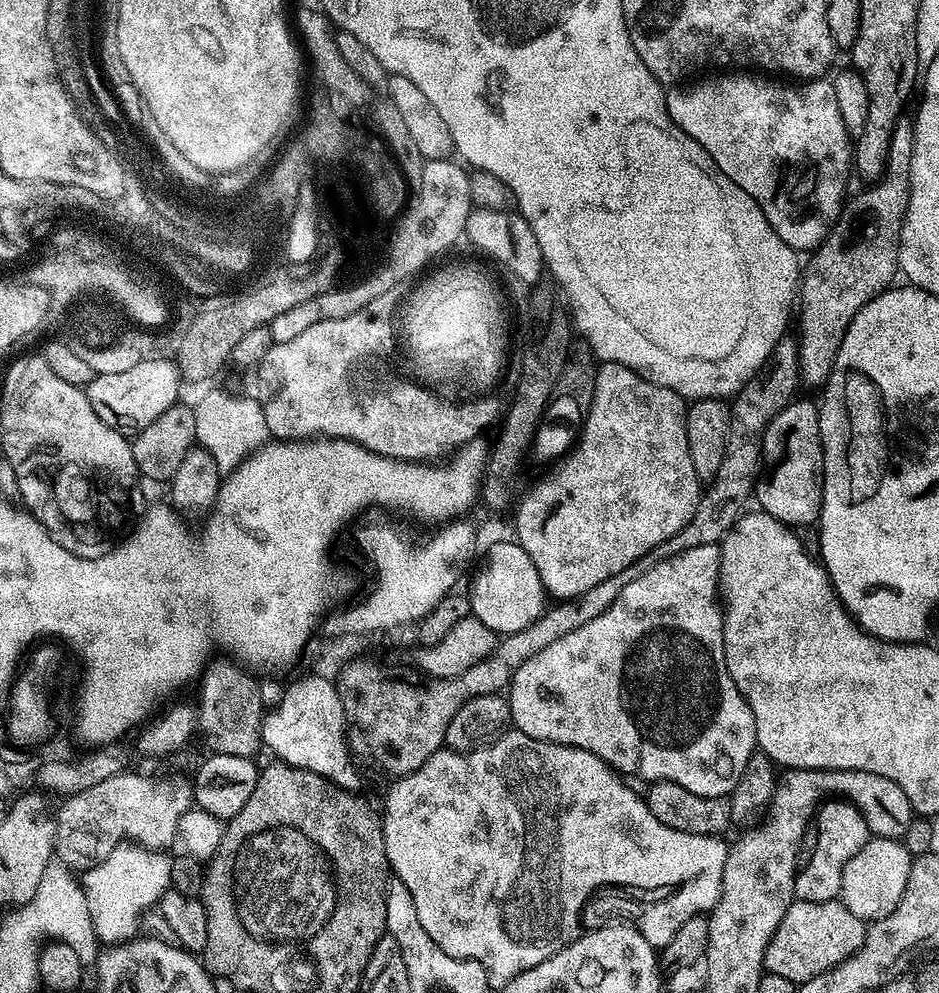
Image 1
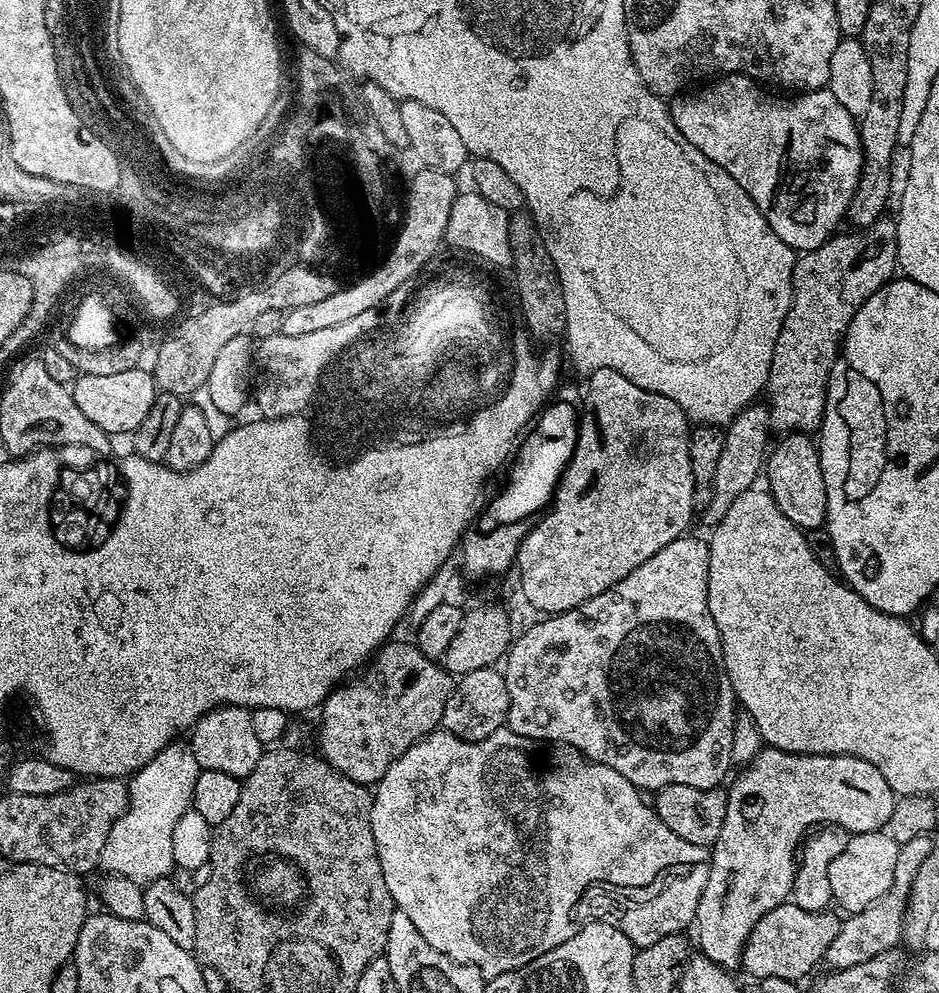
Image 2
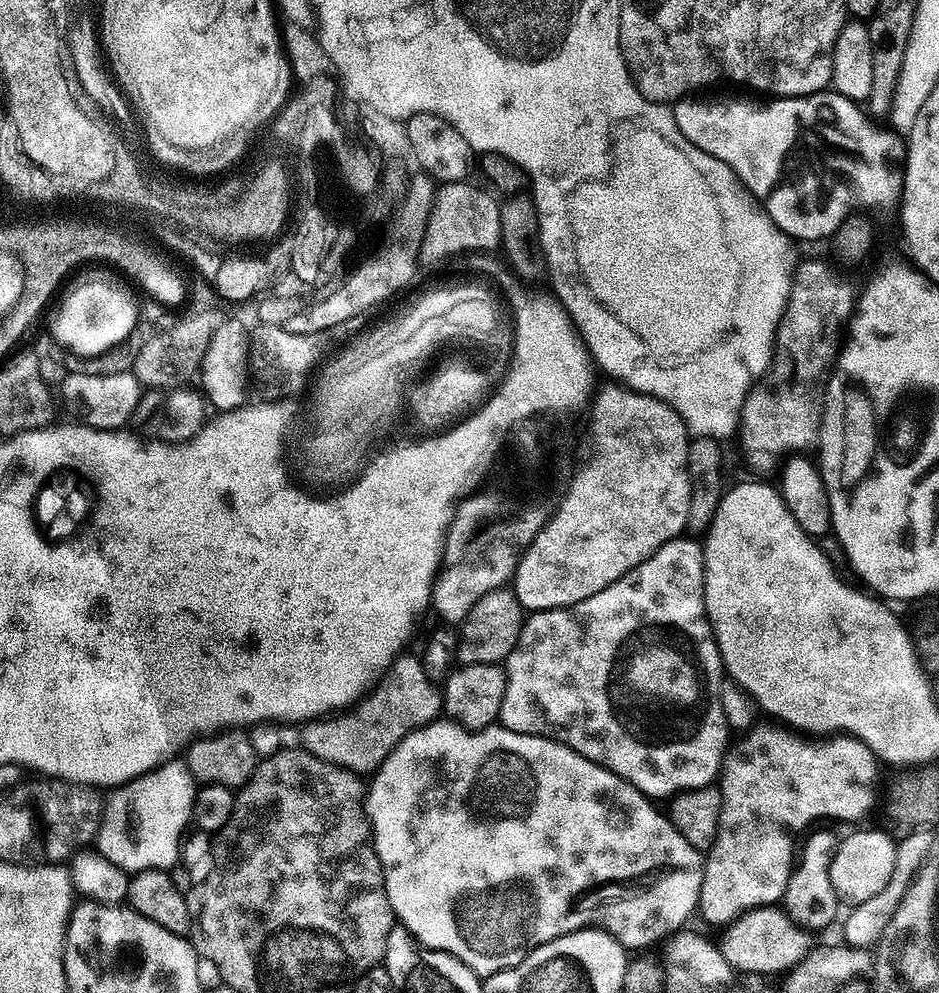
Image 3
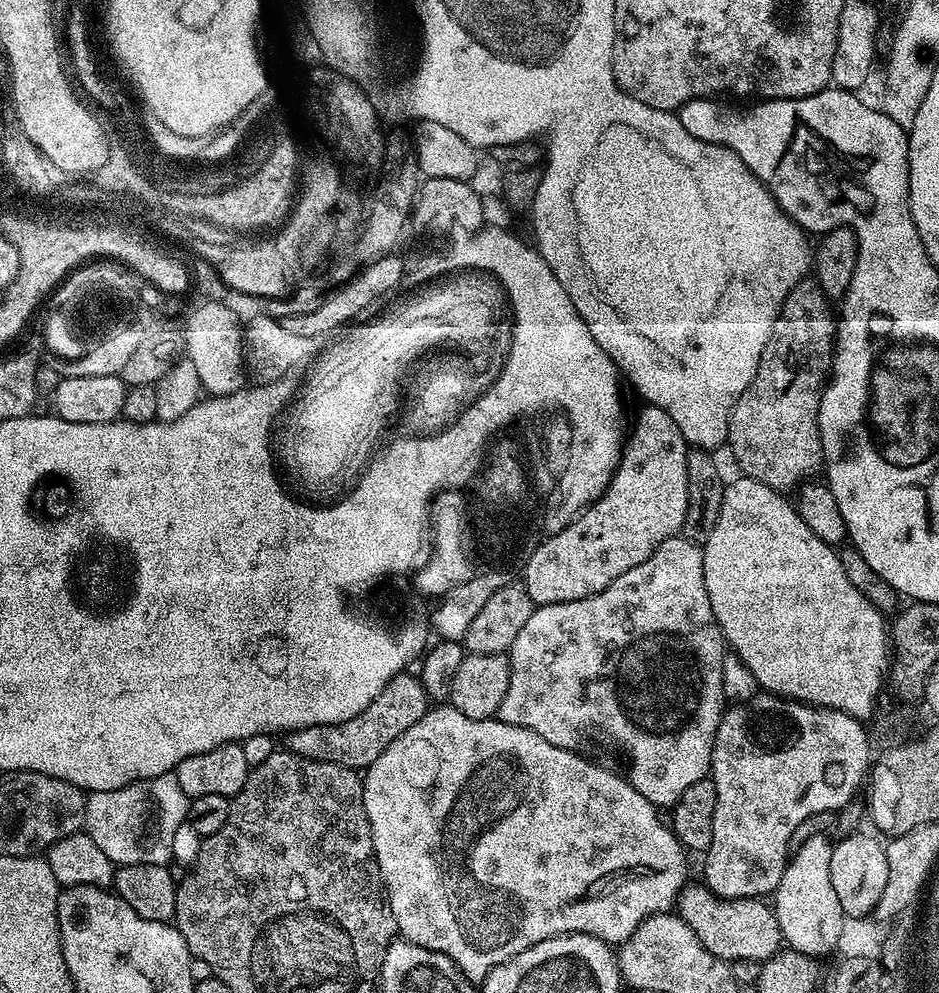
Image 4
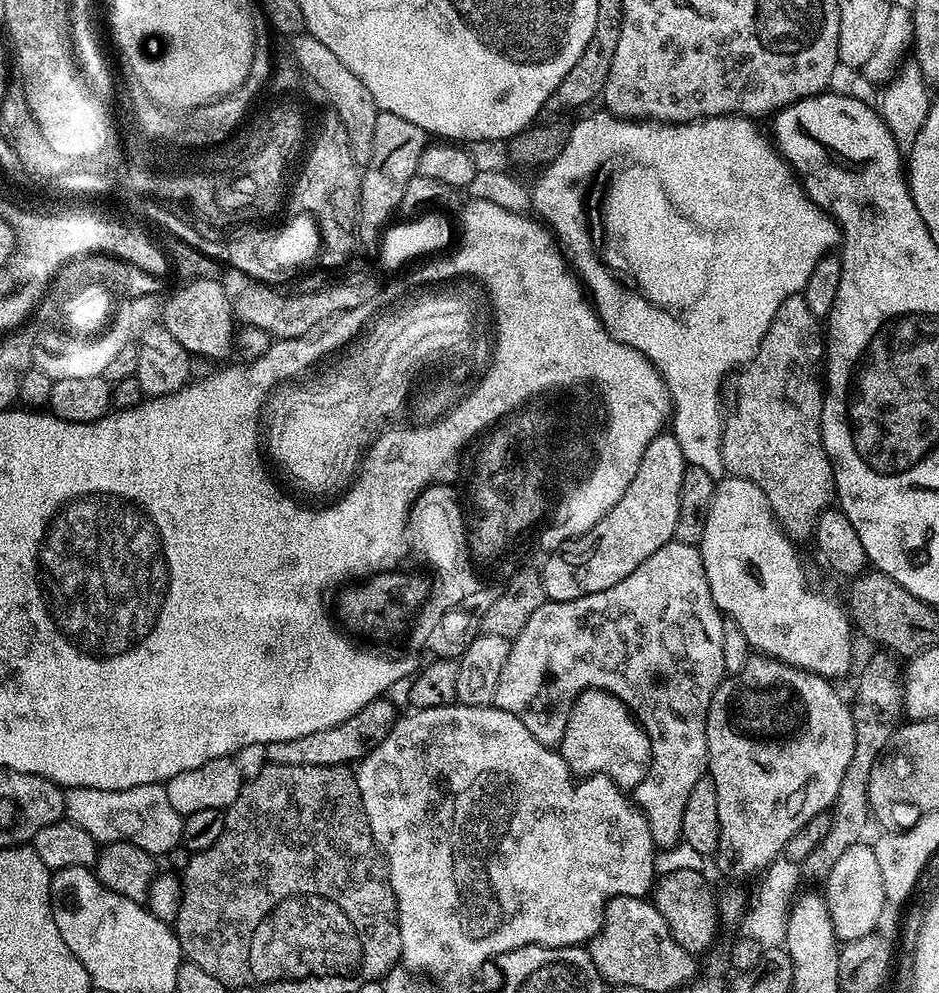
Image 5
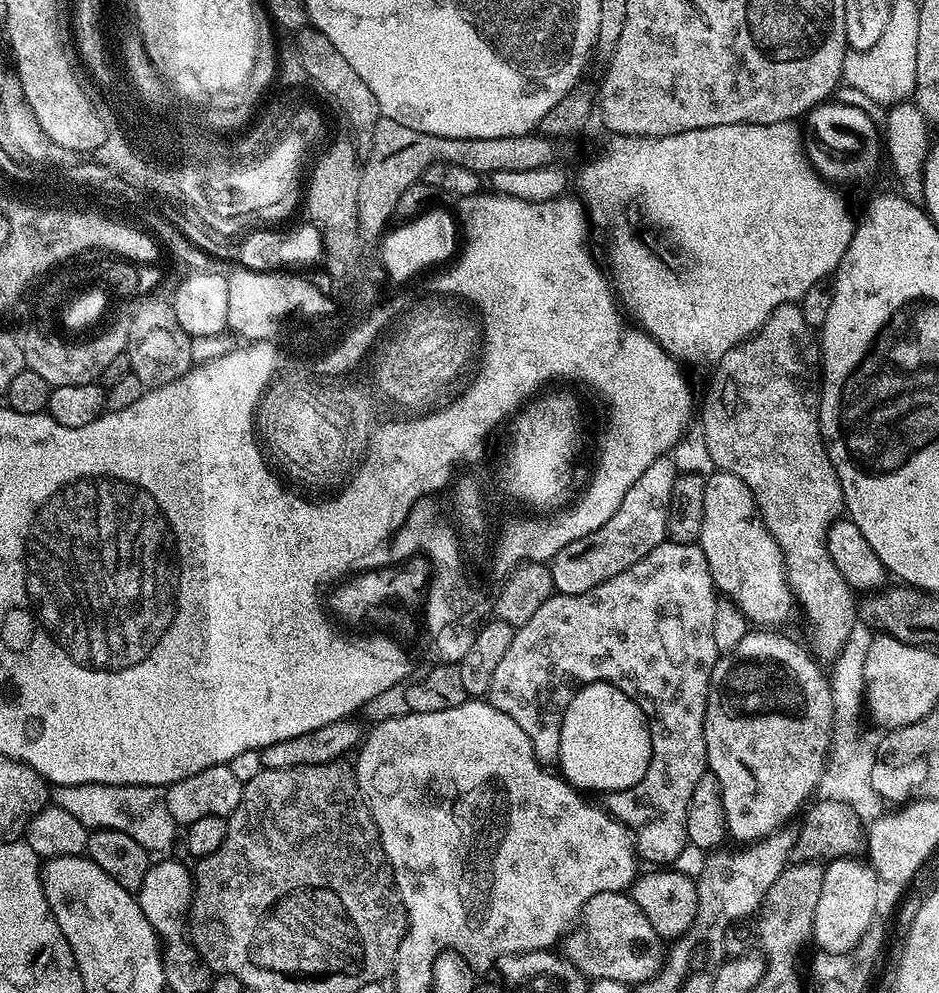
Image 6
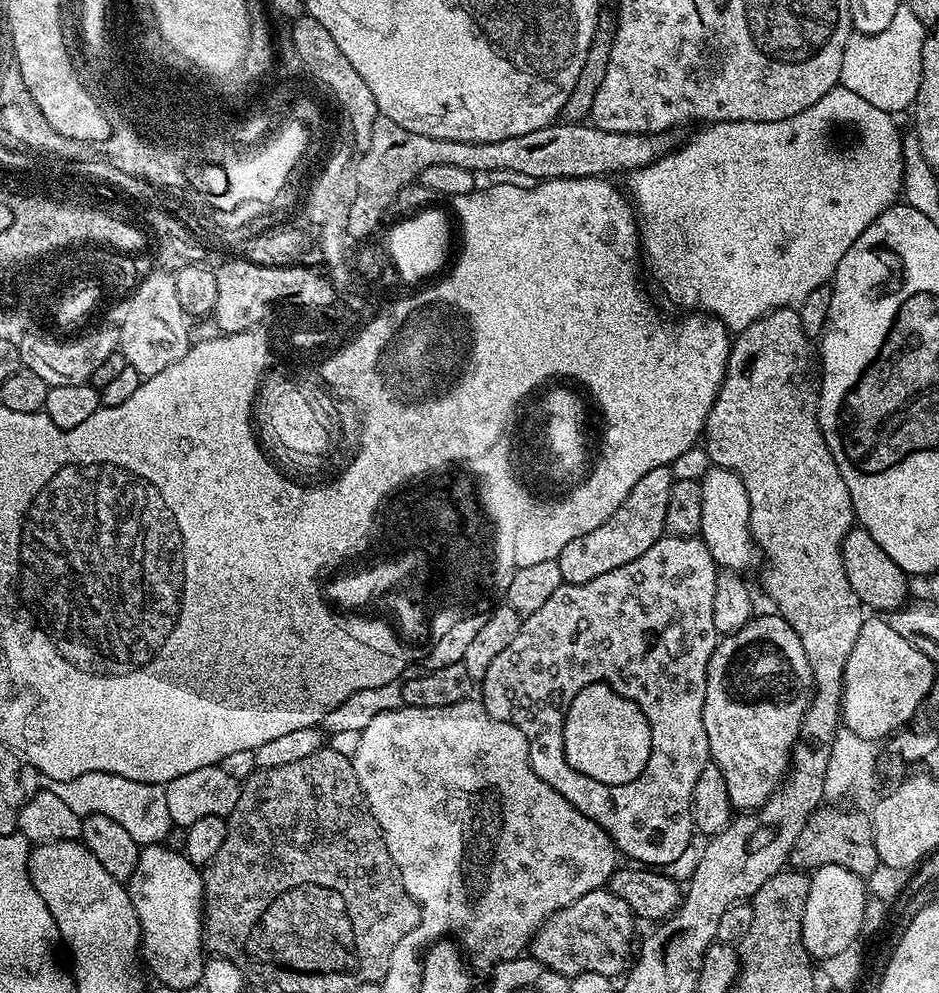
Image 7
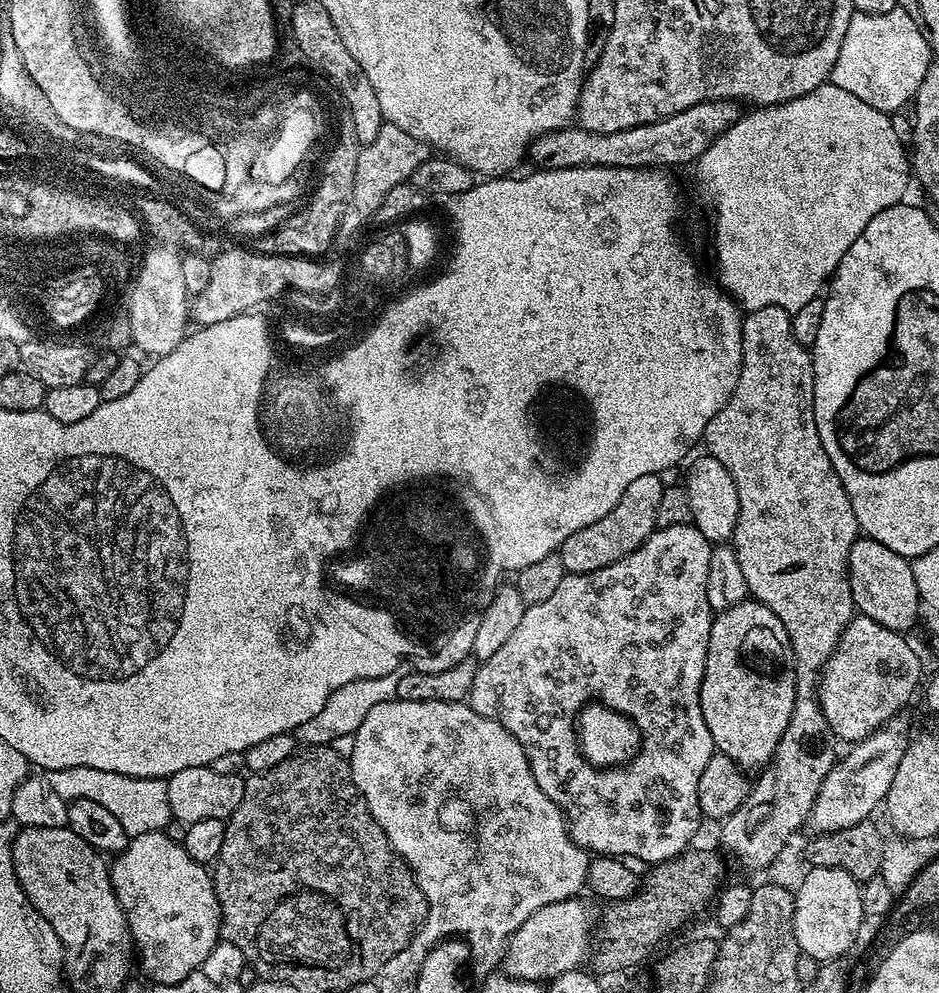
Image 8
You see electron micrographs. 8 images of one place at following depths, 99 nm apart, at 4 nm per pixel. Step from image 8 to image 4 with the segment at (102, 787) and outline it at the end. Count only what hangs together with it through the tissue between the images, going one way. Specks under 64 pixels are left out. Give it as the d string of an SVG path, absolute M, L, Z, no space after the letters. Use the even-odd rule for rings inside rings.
M171 775L139 780L118 790L90 792L86 796L83 831L116 866L168 864L173 859L176 835L180 827L185 827L189 803L189 796Z

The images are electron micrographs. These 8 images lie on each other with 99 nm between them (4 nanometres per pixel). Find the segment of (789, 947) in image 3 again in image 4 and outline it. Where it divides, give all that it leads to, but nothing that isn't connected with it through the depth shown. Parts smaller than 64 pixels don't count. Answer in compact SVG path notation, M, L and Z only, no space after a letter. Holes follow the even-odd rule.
M688 882L680 889L674 908L686 922L686 926L690 926L694 934L698 934L698 942L702 942L702 946L710 950L710 954L729 962L738 959L763 962L782 948L775 911L769 905L767 908L764 903L760 898L728 900L725 896L715 896L703 882Z

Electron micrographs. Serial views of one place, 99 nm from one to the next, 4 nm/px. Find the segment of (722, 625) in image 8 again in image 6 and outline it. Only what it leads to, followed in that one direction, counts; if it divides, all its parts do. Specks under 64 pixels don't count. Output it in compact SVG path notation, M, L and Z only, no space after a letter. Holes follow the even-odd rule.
M749 630L738 642L735 652L731 653L732 668L728 668L727 659L717 659L716 669L712 671L712 682L708 685L708 705L704 719L704 737L706 738L706 754L709 769L718 778L718 786L722 790L722 806L726 810L726 826L731 839L757 842L764 837L785 827L796 811L799 813L813 799L828 764L829 752L832 751L832 732L835 722L834 704L831 701L829 677L812 661L812 656L800 644L795 644L786 636L778 636L774 630Z

